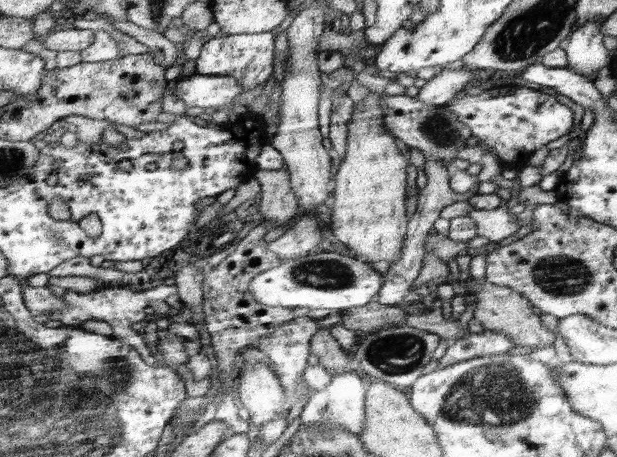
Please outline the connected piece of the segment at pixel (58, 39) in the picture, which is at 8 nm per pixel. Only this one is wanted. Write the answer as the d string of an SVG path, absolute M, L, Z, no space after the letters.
M78 27L72 29L59 29L50 31L40 38L45 48L56 52L82 52L94 42L94 33L88 29L80 30Z

